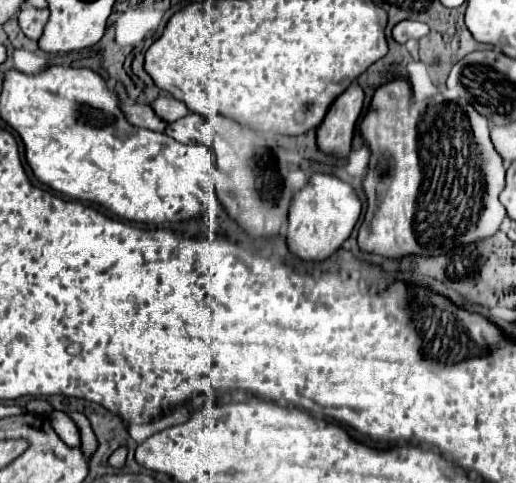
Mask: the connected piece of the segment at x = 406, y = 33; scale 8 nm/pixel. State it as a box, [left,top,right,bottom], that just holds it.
[393,19,429,43]

